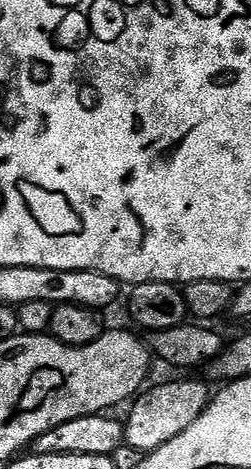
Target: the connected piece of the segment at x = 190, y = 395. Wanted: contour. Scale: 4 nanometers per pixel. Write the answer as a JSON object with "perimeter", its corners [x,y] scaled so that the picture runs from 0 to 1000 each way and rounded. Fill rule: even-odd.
{"perimeter":[[[717,808],[705,817],[637,817],[625,825],[562,832],[506,870],[510,893],[490,896],[498,947],[586,966],[661,949],[661,940],[693,940],[709,923],[741,923],[829,868],[837,832],[833,819],[813,817],[781,808]]]}

